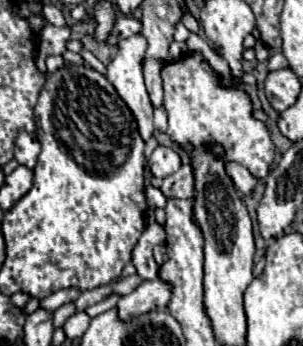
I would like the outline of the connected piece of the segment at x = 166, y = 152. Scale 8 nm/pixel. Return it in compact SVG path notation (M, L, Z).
M158 146L152 152L148 164L150 164L150 170L156 178L166 178L180 168L180 156L168 146Z

